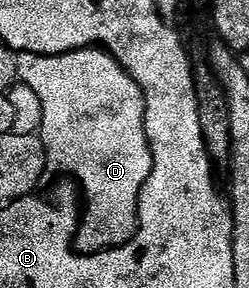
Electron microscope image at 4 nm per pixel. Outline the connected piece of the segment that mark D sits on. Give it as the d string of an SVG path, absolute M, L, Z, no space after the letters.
M99 46L78 48L76 52L66 52L65 54L57 54L56 56L38 56L32 52L21 52L18 53L16 62L19 67L18 79L22 83L27 84L37 94L38 98L41 98L41 105L44 110L41 137L44 149L47 151L47 167L51 172L60 172L63 175L60 177L70 178L74 181L81 193L83 205L81 208L79 228L75 231L75 242L73 245L75 251L85 256L92 256L98 252L108 252L114 248L128 247L134 241L135 233L139 230L139 199L141 198L141 190L153 170L153 154L151 153L149 138L145 130L145 98L137 86L134 75L126 72L112 58L110 52Z

